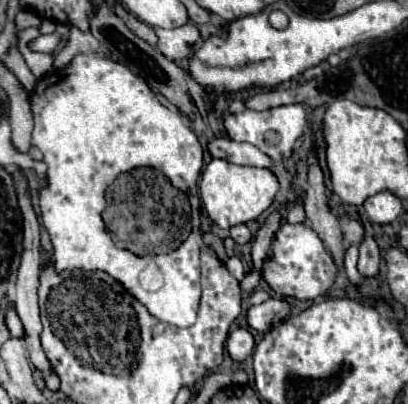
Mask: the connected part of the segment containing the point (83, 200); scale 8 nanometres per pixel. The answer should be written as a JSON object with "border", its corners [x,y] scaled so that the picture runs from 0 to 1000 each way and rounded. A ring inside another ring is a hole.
{"border":[[[186,134],[162,168],[103,188],[74,228],[74,277],[83,292],[78,361],[108,381],[118,411],[118,465],[98,470],[98,530],[132,604],[137,668],[255,668],[333,738],[331,772],[333,757],[348,752],[397,797],[441,812],[471,807],[490,748],[490,624],[500,606],[485,490],[495,366],[446,282],[397,262],[363,208],[309,163],[235,134]],[[363,663],[373,663],[368,713],[348,698]]]}

